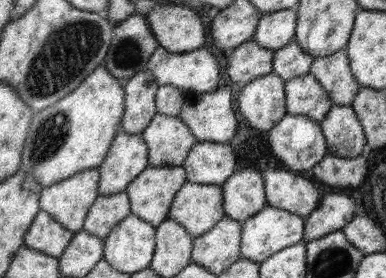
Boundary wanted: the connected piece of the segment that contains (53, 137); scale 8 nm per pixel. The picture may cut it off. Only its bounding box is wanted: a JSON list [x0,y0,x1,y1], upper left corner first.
[21,64,125,187]

